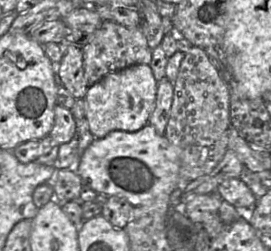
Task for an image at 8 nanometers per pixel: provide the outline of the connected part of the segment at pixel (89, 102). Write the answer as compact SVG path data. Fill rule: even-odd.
M138 64L111 72L89 86L84 99L91 134L103 138L112 131L136 132L146 126L155 106L157 84L150 66Z

